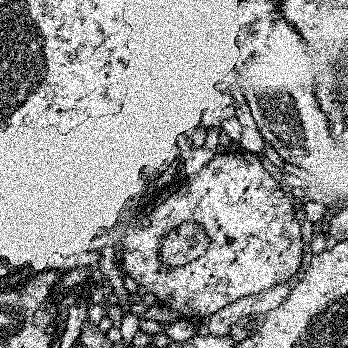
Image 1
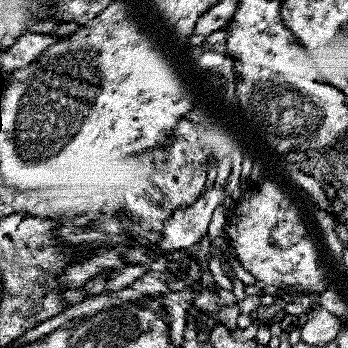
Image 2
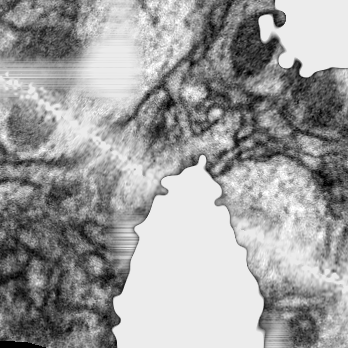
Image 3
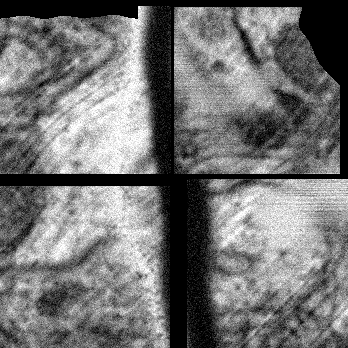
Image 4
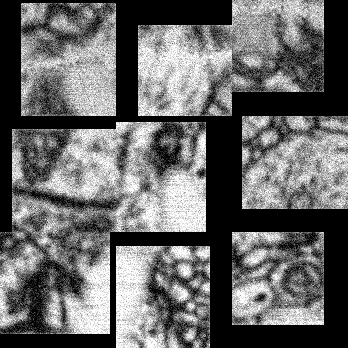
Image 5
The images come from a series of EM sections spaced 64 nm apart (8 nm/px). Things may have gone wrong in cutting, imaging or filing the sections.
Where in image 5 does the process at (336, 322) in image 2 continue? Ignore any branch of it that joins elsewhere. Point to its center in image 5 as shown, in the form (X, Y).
(251, 299)

